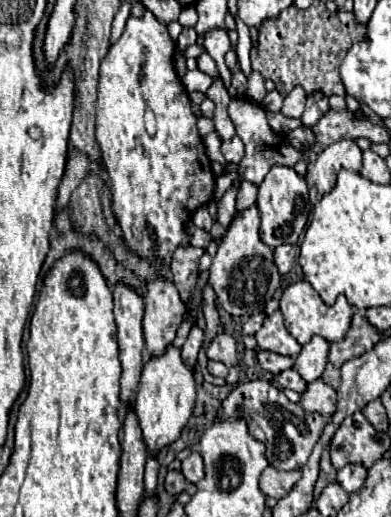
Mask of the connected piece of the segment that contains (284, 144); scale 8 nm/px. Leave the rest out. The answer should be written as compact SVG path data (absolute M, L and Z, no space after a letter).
M236 97L236 99L232 99L230 105L228 105L228 113L230 113L230 119L232 119L234 127L236 127L236 135L242 139L242 143L244 143L244 147L246 147L246 155L244 155L244 159L238 163L238 179L234 179L234 183L232 183L234 187L240 187L242 181L248 181L248 183L252 183L252 185L260 185L272 165L278 163L278 165L292 167L296 161L302 159L304 153L302 153L300 149L292 147L286 137L282 137L282 135L278 135L278 133L274 135L272 127L268 125L266 111L264 111L264 107L262 107L260 103L250 101L248 97Z

